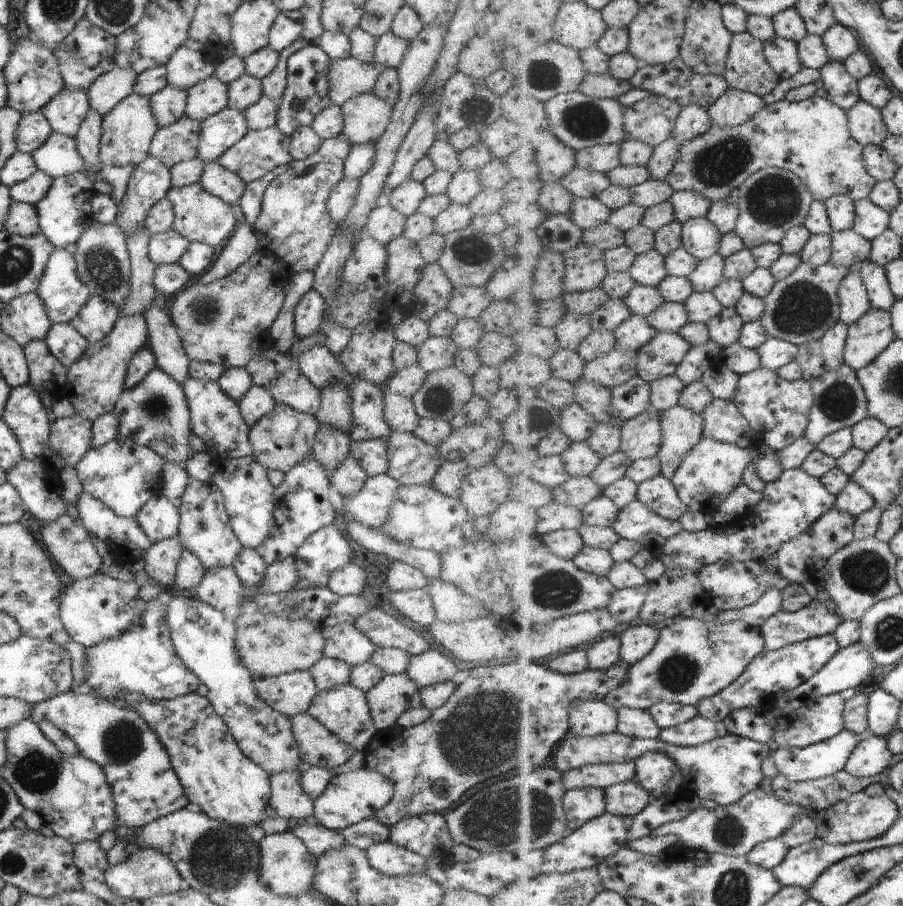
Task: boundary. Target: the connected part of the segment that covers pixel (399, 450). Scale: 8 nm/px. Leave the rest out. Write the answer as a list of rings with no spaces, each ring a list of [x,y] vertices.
[[[391,431],[388,442],[388,475],[400,486],[428,485],[433,488],[433,478],[440,464],[439,450],[426,444],[414,433],[397,433]]]

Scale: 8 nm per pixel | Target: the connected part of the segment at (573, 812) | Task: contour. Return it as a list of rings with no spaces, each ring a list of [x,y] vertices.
[[[592,787],[569,790],[565,794],[565,809],[573,832],[608,812],[606,791]]]

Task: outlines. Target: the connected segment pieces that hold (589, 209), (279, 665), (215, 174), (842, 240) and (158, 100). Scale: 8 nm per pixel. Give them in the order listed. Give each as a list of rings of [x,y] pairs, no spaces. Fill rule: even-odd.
[[[599,195],[591,198],[576,198],[572,217],[584,230],[607,224],[613,210],[600,200]]]
[[[254,602],[242,604],[241,615],[233,620],[235,624],[234,646],[240,662],[246,666],[252,678],[275,677],[296,671],[308,671],[323,657],[324,639],[320,627],[312,626],[310,620],[285,619],[266,615],[257,610]]]
[[[217,160],[205,162],[199,183],[212,196],[218,197],[230,206],[238,204],[246,185],[239,176],[218,164]]]
[[[855,229],[833,233],[833,257],[835,265],[848,267],[868,261],[873,251],[873,241],[862,236]]]
[[[166,85],[161,91],[158,91],[149,98],[150,108],[159,129],[173,125],[175,121],[185,116],[189,92]]]

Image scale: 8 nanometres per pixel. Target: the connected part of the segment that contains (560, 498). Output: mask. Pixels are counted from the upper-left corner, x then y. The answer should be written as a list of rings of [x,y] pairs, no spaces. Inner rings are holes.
[[[570,477],[568,482],[555,488],[553,493],[557,503],[572,505],[582,511],[598,495],[604,494],[604,490],[594,477]]]

